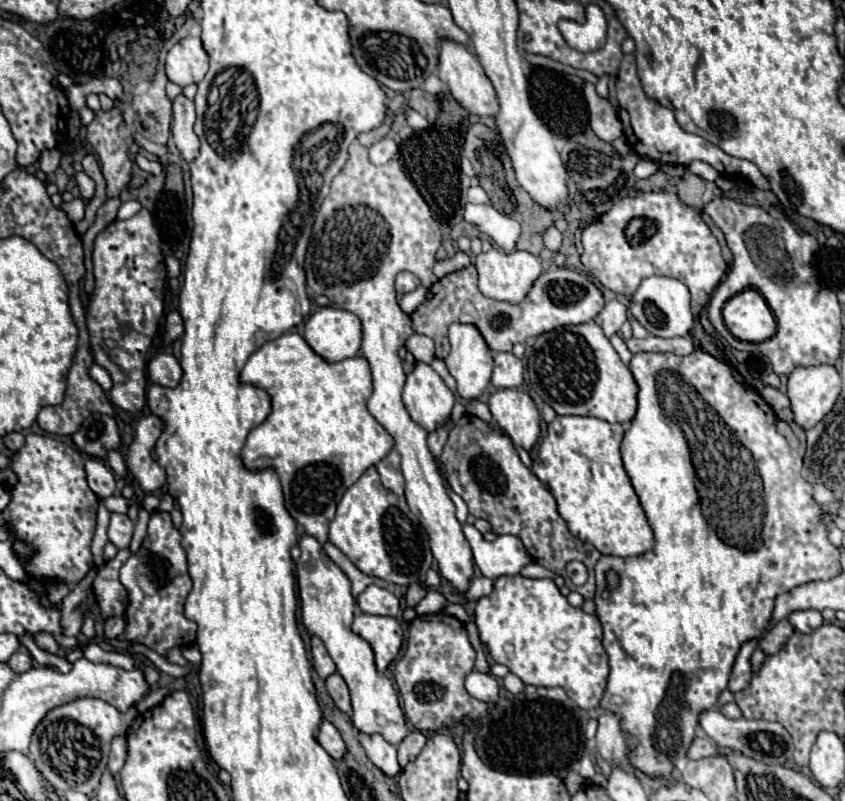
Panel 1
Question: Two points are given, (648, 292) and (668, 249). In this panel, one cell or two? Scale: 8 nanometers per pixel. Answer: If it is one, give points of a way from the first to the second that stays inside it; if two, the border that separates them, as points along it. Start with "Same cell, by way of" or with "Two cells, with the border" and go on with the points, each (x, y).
Two cells, with the border (631, 297), (640, 287), (641, 281), (650, 276), (677, 278), (683, 281), (690, 289), (692, 310), (697, 317)

